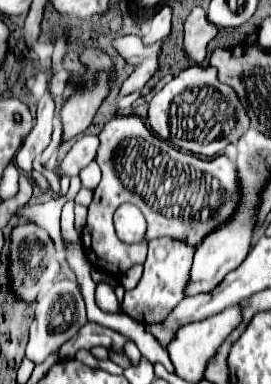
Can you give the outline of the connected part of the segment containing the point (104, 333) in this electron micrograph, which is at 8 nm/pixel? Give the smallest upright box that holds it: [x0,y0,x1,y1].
[58,322,126,360]

